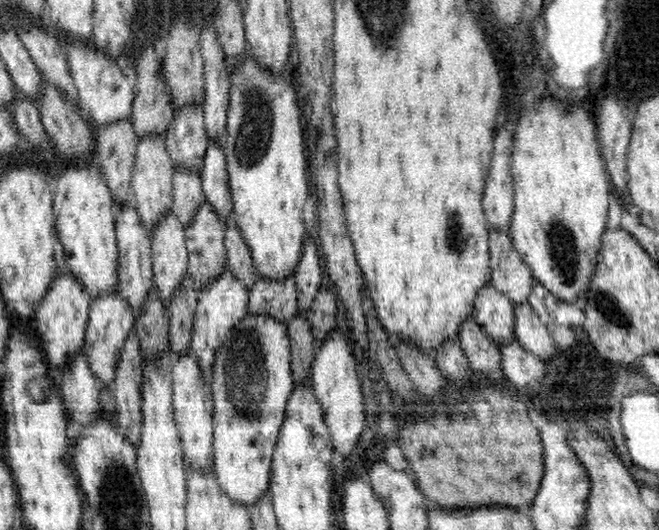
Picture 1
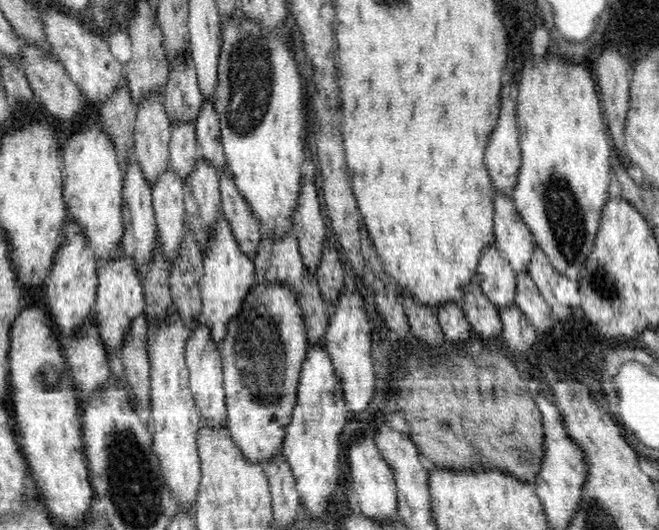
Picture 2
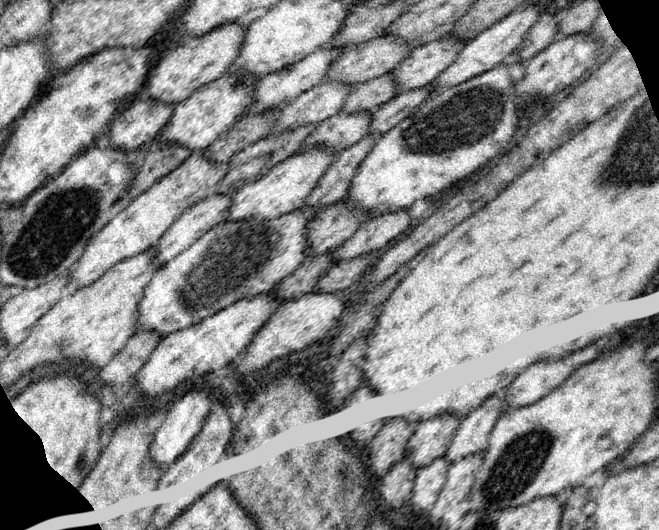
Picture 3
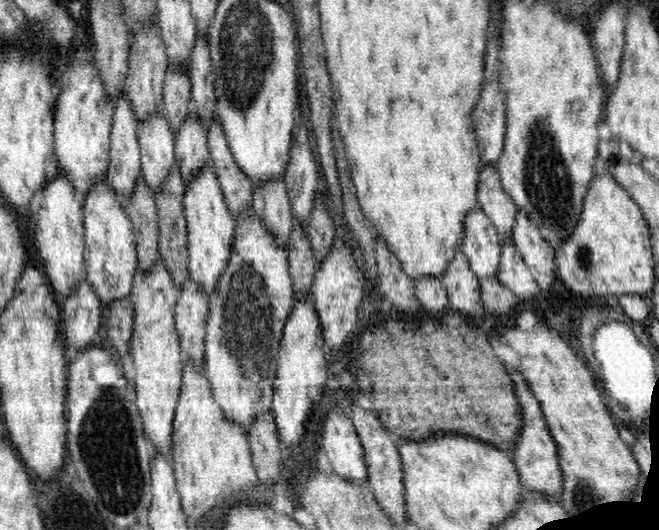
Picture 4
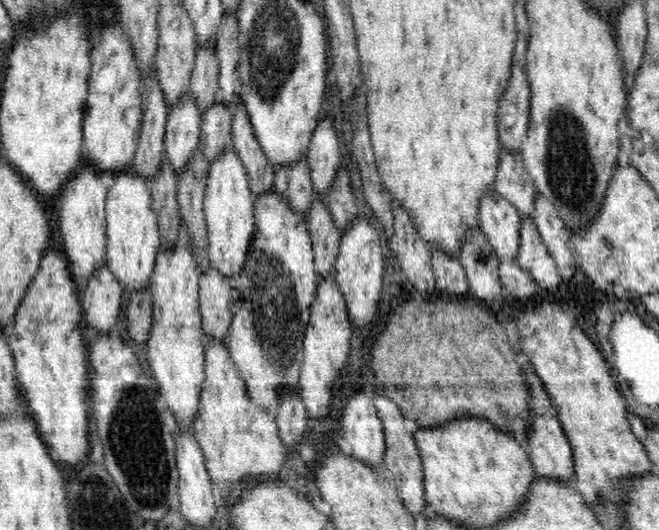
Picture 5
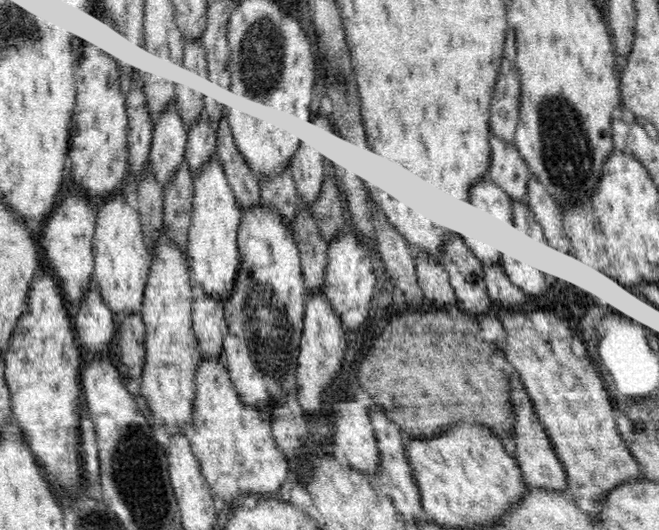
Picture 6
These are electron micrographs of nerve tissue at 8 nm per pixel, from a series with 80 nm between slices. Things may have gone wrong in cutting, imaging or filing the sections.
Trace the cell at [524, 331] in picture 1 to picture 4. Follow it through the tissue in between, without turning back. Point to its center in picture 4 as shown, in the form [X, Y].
[514, 273]

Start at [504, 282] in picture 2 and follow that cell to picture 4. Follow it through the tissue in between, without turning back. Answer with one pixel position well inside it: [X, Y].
[481, 245]

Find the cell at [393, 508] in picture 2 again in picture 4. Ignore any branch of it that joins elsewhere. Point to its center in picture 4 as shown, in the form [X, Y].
[342, 442]

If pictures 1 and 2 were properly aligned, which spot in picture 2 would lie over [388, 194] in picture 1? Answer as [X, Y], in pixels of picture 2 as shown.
[400, 168]

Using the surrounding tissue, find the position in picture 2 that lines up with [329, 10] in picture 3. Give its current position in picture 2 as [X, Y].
[92, 120]

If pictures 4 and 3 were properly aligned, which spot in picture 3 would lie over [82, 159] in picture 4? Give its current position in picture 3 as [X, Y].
[283, 33]

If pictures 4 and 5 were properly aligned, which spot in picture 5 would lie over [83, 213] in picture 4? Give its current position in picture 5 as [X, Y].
[109, 215]

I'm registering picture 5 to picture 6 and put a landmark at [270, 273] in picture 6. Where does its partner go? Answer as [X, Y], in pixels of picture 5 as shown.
[278, 241]

